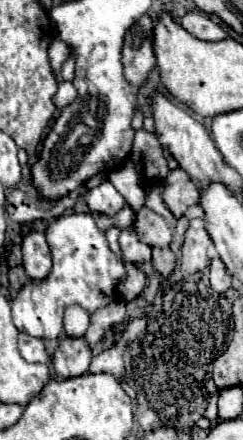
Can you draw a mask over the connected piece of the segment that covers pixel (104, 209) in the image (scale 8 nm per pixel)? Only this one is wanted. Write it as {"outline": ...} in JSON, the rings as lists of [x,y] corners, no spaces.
{"outline":[[[103,181],[99,187],[91,189],[87,195],[87,205],[93,213],[105,213],[105,215],[115,215],[119,209],[127,207],[127,201],[123,195],[113,187],[111,181]]]}

